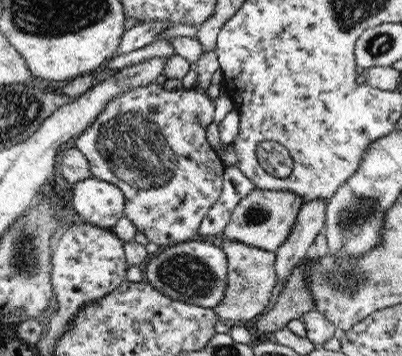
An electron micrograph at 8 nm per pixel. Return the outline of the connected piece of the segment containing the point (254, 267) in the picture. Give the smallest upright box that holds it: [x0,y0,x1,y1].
[212,239,278,324]

